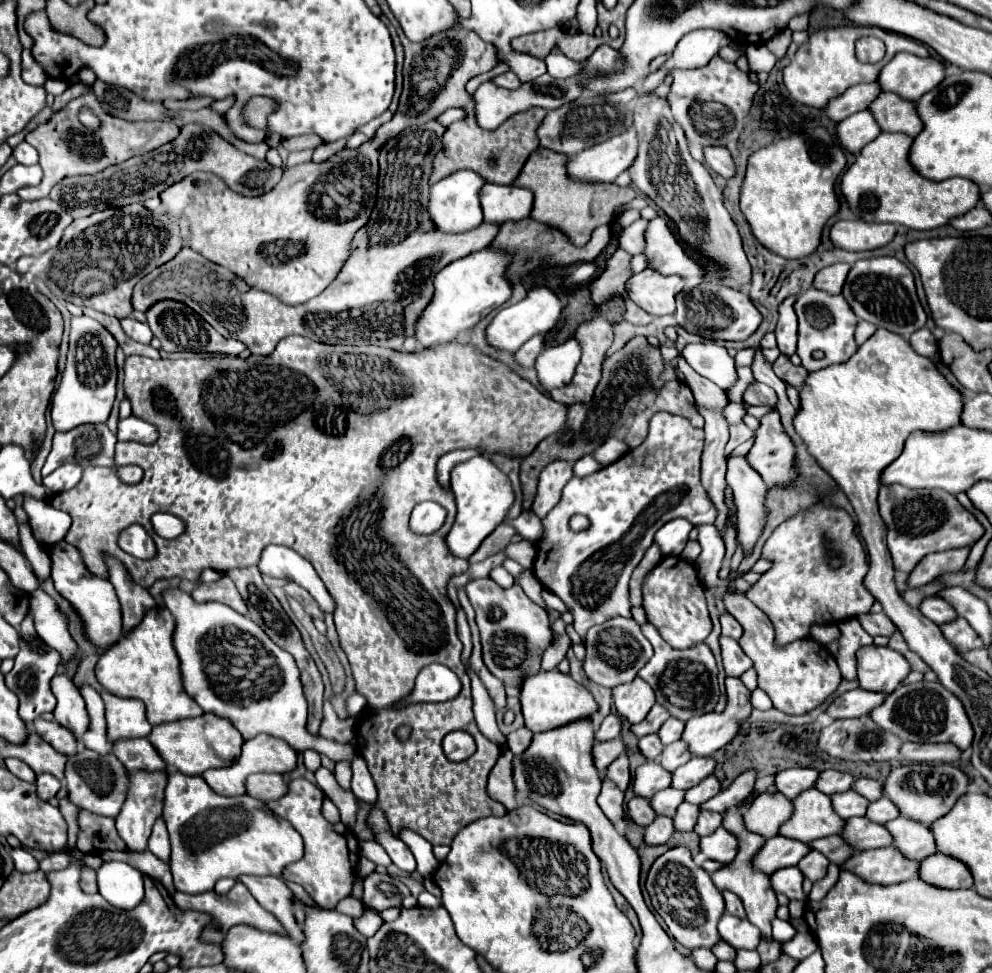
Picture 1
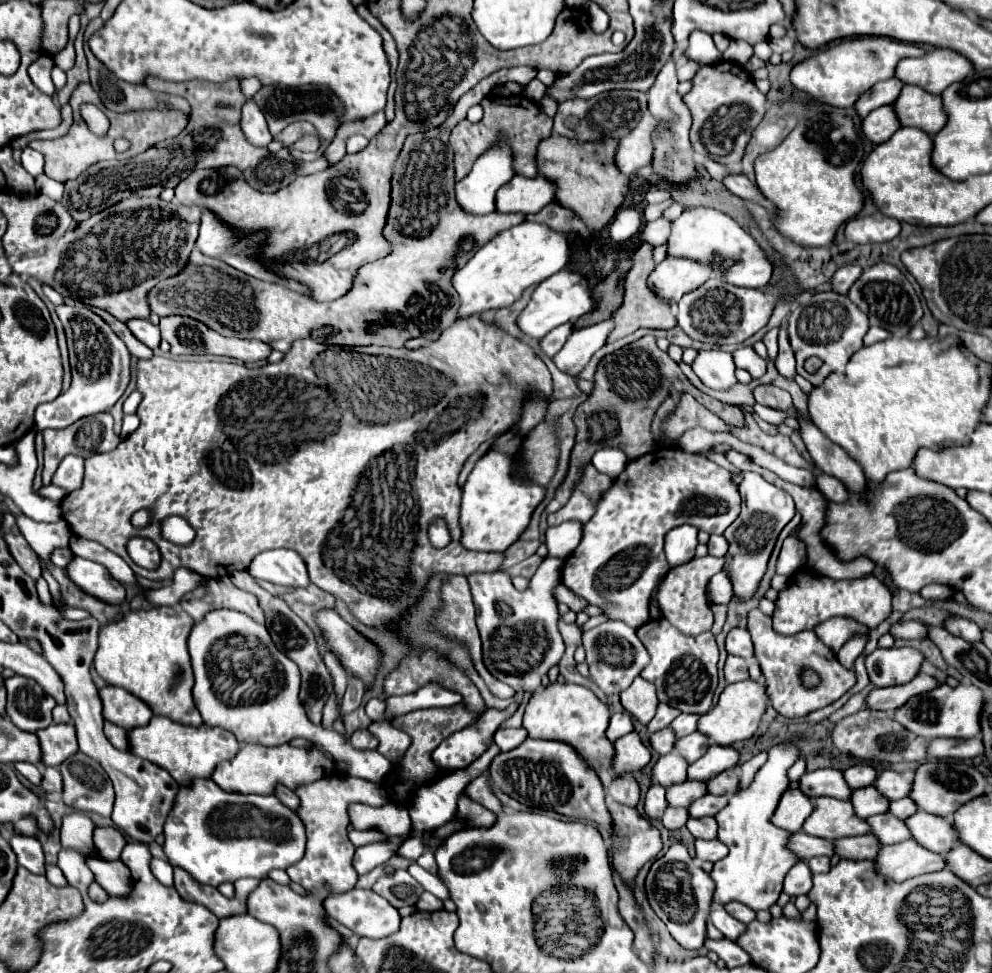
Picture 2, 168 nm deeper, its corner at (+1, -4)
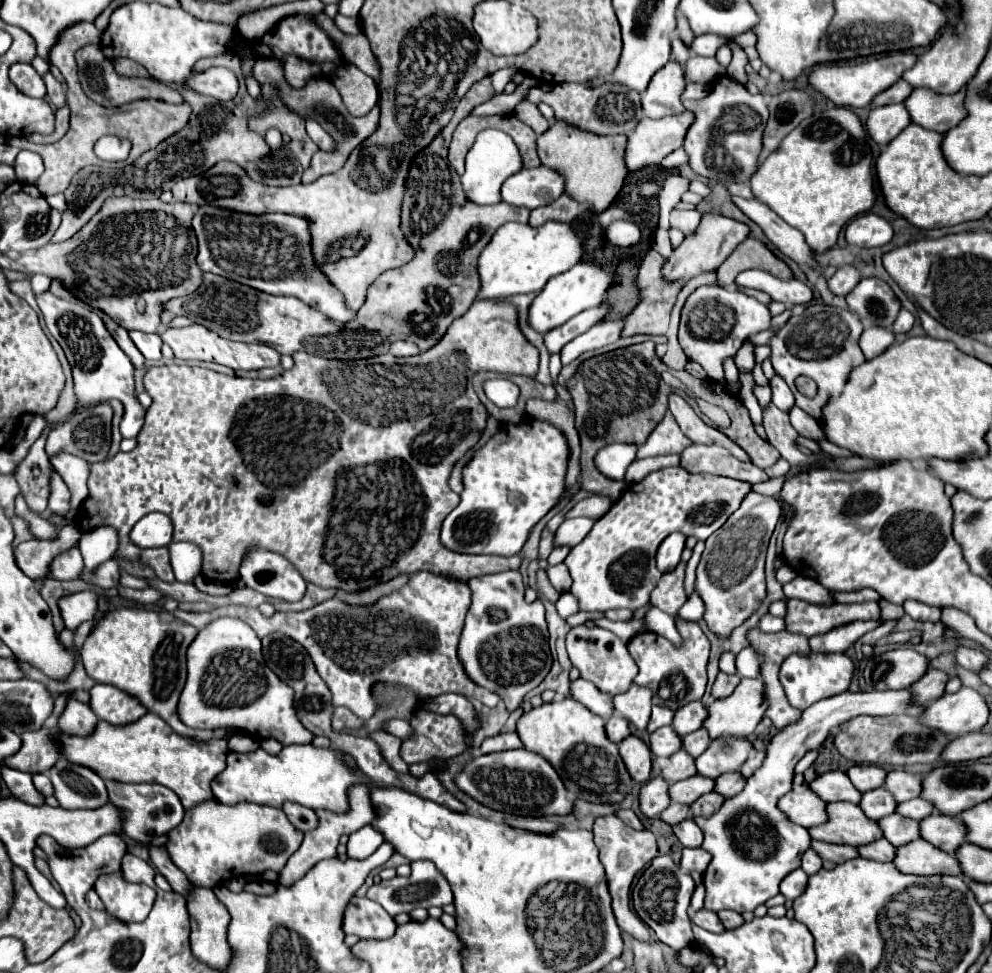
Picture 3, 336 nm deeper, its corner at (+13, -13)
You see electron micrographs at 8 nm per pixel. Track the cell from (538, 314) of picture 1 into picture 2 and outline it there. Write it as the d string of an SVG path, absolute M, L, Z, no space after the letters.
M562 270L536 286L530 302L518 314L516 326L520 328L522 334L526 334L530 338L544 338L552 328L572 322L590 310L592 310L592 298L590 298L590 288L586 286L584 276L580 276L576 272Z

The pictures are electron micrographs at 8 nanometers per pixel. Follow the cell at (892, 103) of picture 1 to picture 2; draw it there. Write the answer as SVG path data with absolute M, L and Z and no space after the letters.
M904 86L898 100L892 104L900 126L920 128L934 136L946 122L942 98L924 92L918 86Z

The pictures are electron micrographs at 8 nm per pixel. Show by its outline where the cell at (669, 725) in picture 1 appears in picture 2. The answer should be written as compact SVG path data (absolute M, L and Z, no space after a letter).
M680 714L670 724L670 728L676 734L676 738L682 738L682 736L686 736L686 734L690 734L690 732L696 730L696 720L698 720L698 716L694 716L694 714Z

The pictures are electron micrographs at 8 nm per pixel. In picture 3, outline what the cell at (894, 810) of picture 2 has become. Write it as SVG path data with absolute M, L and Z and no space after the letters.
M918 797L918 799L910 799L910 801L906 801L906 803L900 803L896 811L898 811L900 815L904 815L904 817L922 821L924 817L928 817L930 813L934 813L934 805L930 805L930 801Z

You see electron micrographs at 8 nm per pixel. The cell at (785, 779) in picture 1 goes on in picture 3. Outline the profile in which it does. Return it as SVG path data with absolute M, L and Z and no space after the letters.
M828 771L810 783L810 789L816 791L824 801L852 801L858 803L862 793L852 785L850 777L844 771Z

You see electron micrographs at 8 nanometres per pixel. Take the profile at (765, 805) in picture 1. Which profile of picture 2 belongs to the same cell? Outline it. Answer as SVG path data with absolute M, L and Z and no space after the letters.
M788 788L778 802L778 808L772 816L772 824L778 828L786 828L786 832L800 832L813 810L812 798L804 796L798 788Z

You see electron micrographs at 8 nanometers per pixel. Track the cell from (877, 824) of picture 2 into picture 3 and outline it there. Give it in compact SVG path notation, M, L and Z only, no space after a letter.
M892 813L890 817L882 817L880 821L880 827L882 827L882 833L884 837L894 845L894 847L900 847L900 845L906 845L914 839L920 839L920 831L918 831L918 821L912 821L908 817L902 817L900 813Z

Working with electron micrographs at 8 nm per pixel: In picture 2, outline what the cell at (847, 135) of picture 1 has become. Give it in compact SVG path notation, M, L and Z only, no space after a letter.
M882 106L874 112L870 112L862 120L862 134L872 142L872 144L882 144L886 142L896 130L900 128L894 108L892 106Z

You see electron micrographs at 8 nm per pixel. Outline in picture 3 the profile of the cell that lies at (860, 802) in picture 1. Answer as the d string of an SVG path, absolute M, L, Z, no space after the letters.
M872 789L872 791L866 791L862 795L862 801L860 801L860 807L862 811L870 817L870 819L882 819L890 813L894 813L894 809L898 807L898 803L894 801L892 793L888 789Z

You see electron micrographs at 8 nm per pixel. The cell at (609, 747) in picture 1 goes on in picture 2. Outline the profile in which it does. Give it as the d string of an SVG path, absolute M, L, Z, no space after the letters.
M630 732L614 742L614 772L626 774L644 768L650 762L650 750L640 742L636 732Z

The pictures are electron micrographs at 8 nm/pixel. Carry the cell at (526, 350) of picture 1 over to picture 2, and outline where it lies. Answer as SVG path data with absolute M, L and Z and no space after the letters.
M564 324L564 326L558 326L554 328L550 334L546 334L542 340L540 340L540 350L546 354L546 356L554 356L554 352L558 352L558 348L564 346L566 338L570 336L572 332L572 324Z

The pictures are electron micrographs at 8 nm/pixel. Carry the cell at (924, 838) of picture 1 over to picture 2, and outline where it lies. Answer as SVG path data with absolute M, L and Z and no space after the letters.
M918 810L914 816L906 818L906 826L910 828L912 840L922 844L922 848L938 854L946 854L952 846L958 844L956 832L948 818L932 816L928 812Z

